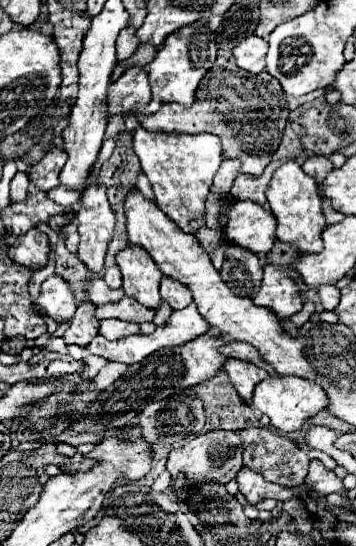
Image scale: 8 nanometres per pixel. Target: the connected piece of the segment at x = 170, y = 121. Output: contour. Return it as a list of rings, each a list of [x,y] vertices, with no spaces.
[[[233,59],[227,61],[223,67],[213,67],[207,77],[201,81],[197,93],[195,93],[195,105],[185,107],[179,103],[167,103],[161,105],[161,109],[153,115],[135,113],[141,127],[147,131],[159,131],[159,133],[215,133],[221,137],[223,155],[227,159],[239,157],[243,161],[243,167],[249,175],[263,173],[263,169],[269,165],[273,153],[277,151],[285,125],[289,121],[289,107],[285,93],[267,71],[263,73],[243,73],[235,65]]]

